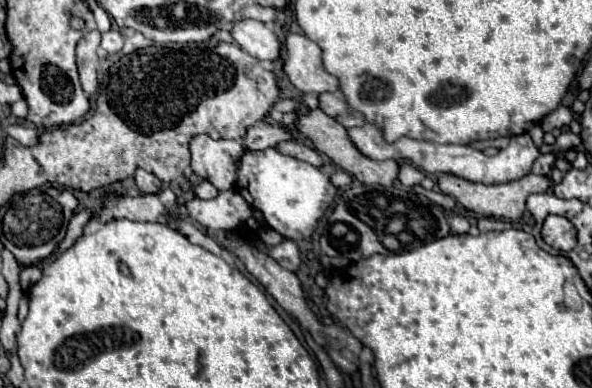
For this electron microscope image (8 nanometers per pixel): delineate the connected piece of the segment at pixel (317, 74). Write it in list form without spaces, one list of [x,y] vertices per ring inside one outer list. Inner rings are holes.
[[[289,32],[285,38],[285,62],[283,62],[283,72],[287,74],[287,78],[291,80],[291,84],[299,90],[299,92],[311,92],[311,94],[321,94],[321,92],[335,92],[337,90],[337,78],[327,74],[321,66],[321,48],[309,40],[303,34],[295,34]]]

